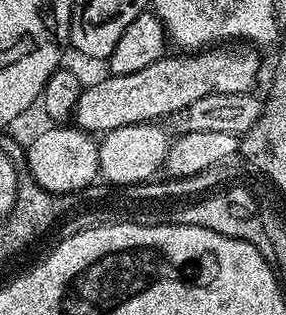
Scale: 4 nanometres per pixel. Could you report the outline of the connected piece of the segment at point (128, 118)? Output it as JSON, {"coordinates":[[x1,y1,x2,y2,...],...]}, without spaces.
{"coordinates":[[211,47,194,55,166,55,131,75,105,75,102,81,82,88,72,120,76,128,90,135,104,135,119,127,157,123,162,120,160,117,172,118,180,109,191,107,195,99,203,99,203,95,250,92,257,77,257,57,247,49,250,48]]}

